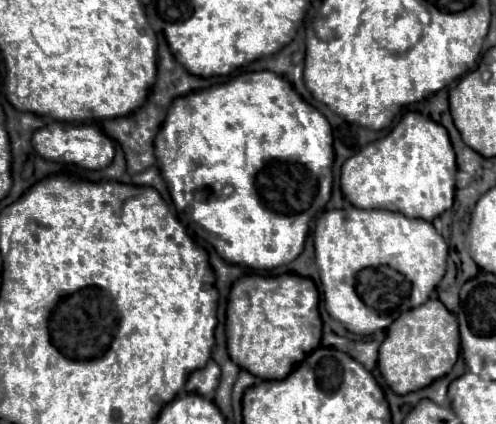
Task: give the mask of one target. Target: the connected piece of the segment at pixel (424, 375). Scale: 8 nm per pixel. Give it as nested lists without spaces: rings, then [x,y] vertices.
[[[430,299],[424,305],[402,313],[390,327],[388,337],[380,345],[378,369],[386,385],[396,395],[406,395],[428,387],[432,381],[444,377],[452,371],[460,351],[458,321],[438,299]]]

